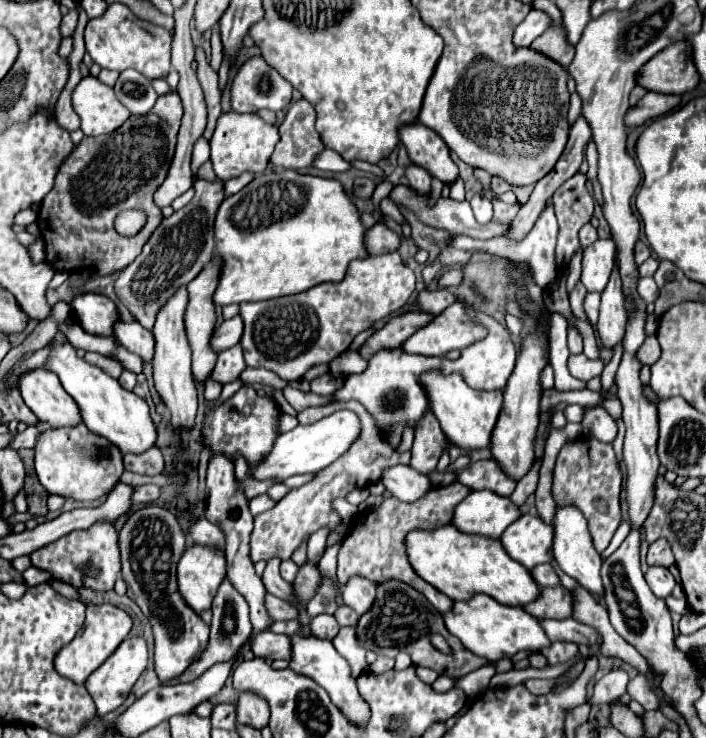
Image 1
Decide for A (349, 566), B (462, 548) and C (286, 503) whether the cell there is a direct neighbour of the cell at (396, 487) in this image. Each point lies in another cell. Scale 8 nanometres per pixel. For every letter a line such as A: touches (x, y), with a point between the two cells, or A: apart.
A: touches (412, 501)
B: apart
C: touches (393, 465)

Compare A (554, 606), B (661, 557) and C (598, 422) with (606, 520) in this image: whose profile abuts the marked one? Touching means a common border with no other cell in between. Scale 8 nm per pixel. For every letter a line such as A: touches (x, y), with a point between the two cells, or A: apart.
A: apart
B: apart
C: touches (596, 439)

